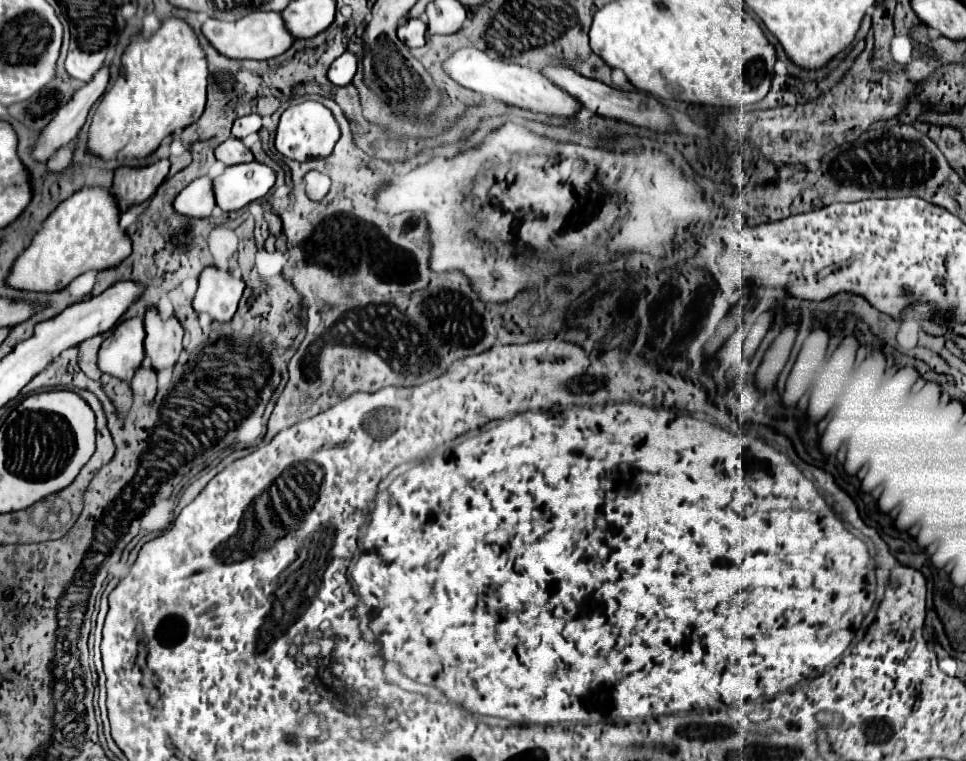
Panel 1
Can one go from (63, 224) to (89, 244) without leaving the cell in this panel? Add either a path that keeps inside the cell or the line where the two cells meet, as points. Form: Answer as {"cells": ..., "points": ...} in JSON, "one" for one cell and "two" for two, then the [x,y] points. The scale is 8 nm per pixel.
{"cells":"one","points":[[89,243]]}

